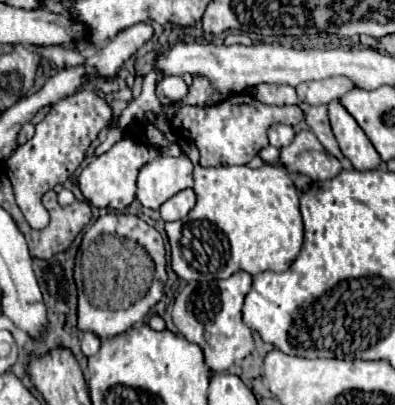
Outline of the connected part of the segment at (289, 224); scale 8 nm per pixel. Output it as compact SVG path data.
M180 140L179 146L194 164L194 192L198 196L196 206L188 212L184 220L166 222L166 234L172 246L172 268L186 282L192 280L218 280L228 278L238 270L244 270L252 276L272 270L288 270L302 248L304 224L300 216L298 190L292 178L284 168L264 164L260 168L248 166L220 166L220 168L202 168L199 165L199 151L193 142Z

